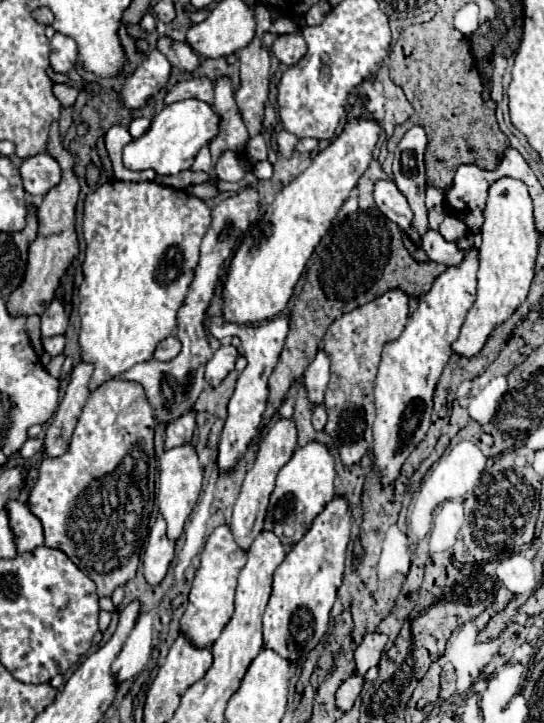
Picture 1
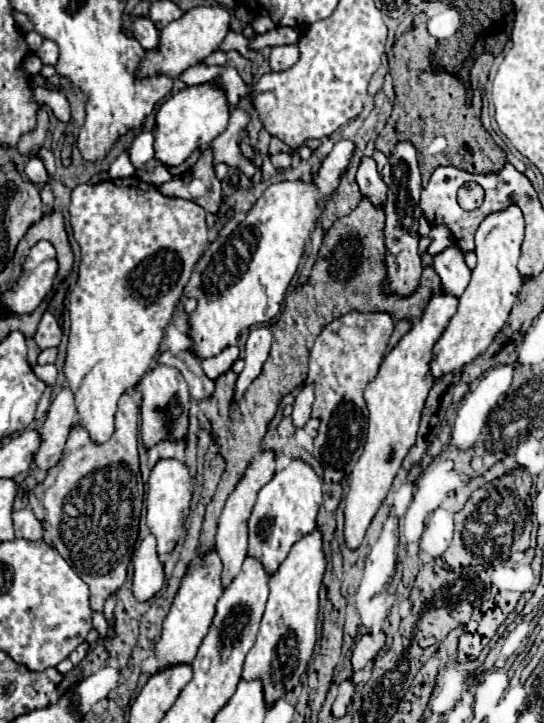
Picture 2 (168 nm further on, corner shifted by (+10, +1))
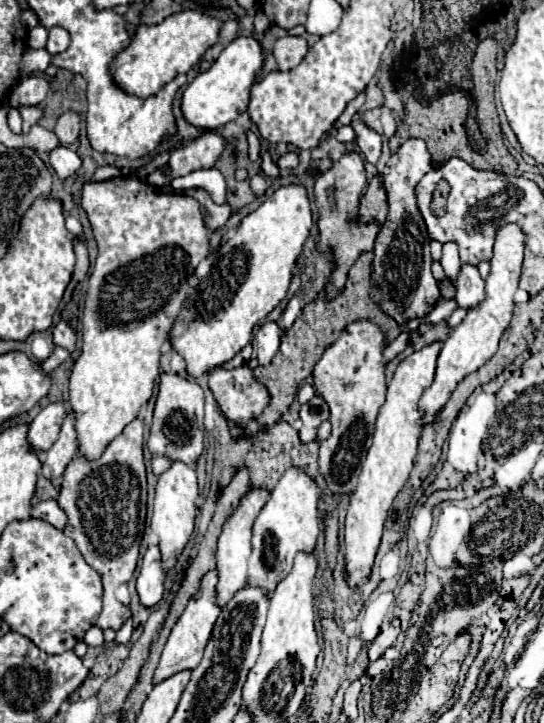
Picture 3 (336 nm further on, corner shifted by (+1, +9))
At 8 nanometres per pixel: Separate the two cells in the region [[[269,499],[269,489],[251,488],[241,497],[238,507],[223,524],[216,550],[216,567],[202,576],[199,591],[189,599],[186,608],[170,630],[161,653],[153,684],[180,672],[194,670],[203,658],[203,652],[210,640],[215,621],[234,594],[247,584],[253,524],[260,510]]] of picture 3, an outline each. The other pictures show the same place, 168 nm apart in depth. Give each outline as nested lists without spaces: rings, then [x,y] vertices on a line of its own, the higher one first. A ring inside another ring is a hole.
[[[264,487],[251,488],[241,497],[238,507],[225,521],[225,524],[223,524],[217,543],[215,567],[219,571],[216,592],[220,608],[224,608],[228,604],[228,601],[234,597],[234,594],[247,584],[253,524],[268,499],[269,489],[265,489]]]
[[[216,568],[202,576],[199,591],[189,599],[182,615],[170,630],[170,636],[166,640],[156,672],[154,672],[153,684],[160,683],[160,681],[164,681],[164,679],[180,671],[185,671],[185,669],[194,670],[200,664],[215,621],[221,613],[216,592],[218,581],[219,571]]]

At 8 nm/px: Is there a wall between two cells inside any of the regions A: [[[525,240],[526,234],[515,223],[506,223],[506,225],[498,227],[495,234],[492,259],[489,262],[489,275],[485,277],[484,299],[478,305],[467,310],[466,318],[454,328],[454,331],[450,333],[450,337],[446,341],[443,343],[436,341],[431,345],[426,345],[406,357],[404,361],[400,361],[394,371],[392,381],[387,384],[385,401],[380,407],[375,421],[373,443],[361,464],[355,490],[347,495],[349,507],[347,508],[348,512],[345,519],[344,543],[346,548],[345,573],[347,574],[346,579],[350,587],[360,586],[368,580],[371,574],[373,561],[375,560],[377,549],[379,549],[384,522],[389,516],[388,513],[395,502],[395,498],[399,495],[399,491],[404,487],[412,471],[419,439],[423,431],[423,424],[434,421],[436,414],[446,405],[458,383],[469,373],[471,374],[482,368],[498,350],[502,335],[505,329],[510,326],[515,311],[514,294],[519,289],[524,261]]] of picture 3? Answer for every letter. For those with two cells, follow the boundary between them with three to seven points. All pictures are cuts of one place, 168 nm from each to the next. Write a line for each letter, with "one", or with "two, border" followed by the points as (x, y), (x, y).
A: two, border (443, 343), (436, 357), (433, 378), (421, 392), (418, 402), (423, 423)

